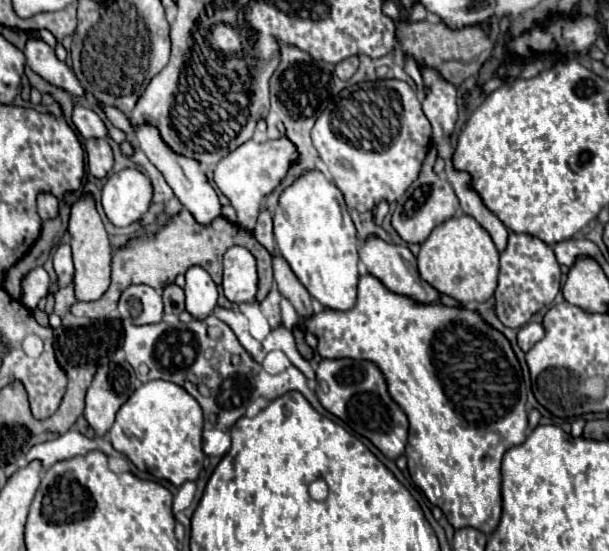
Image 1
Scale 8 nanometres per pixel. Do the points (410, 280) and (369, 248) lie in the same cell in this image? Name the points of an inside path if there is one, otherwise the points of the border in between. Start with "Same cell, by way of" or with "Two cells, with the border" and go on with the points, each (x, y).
Same cell, by way of (396, 261)

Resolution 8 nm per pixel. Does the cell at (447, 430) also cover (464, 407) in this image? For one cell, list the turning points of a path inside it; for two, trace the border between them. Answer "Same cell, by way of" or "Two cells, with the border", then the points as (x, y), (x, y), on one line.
Same cell, by way of (455, 420)

